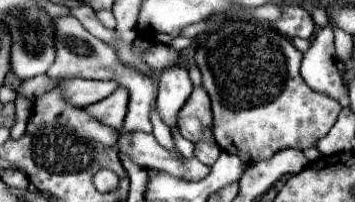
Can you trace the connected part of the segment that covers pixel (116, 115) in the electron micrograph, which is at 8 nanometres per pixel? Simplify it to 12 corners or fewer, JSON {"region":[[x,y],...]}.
{"region":[[119,86],[101,102],[85,106],[89,116],[123,130],[129,96]]}

